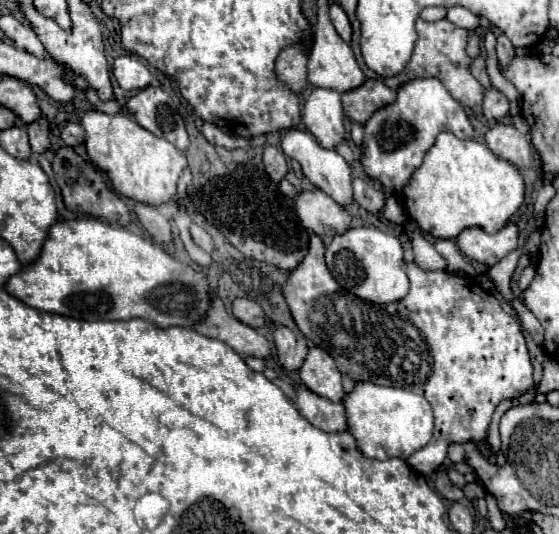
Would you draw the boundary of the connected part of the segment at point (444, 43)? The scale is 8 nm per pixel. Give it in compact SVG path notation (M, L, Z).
M416 20L416 32L418 32L418 42L414 46L412 60L404 68L404 72L392 76L392 78L380 78L386 86L390 88L400 88L404 82L414 80L414 78L438 78L444 82L446 90L466 108L472 112L480 114L482 112L482 98L484 98L484 88L480 82L470 74L470 56L464 52L466 48L466 38L468 30L454 26L450 20L438 20L438 22L426 22L426 20Z

